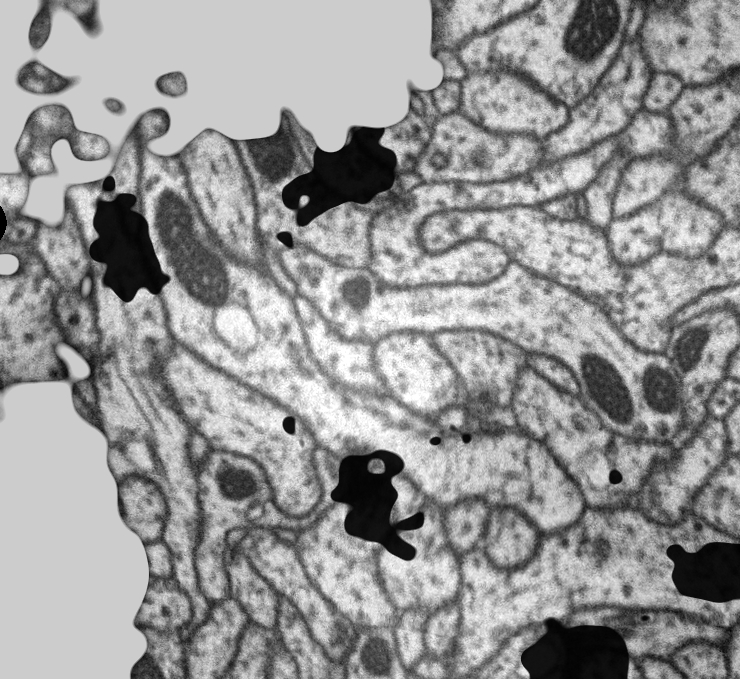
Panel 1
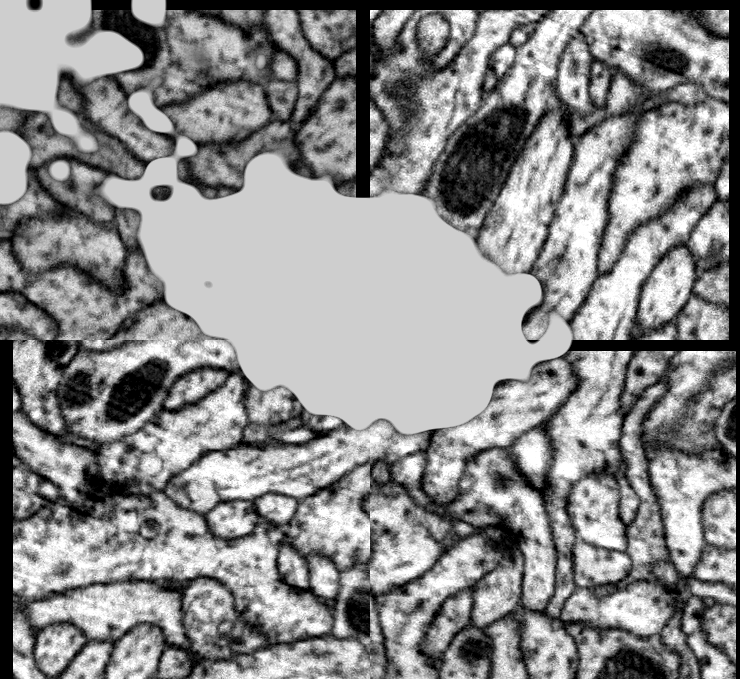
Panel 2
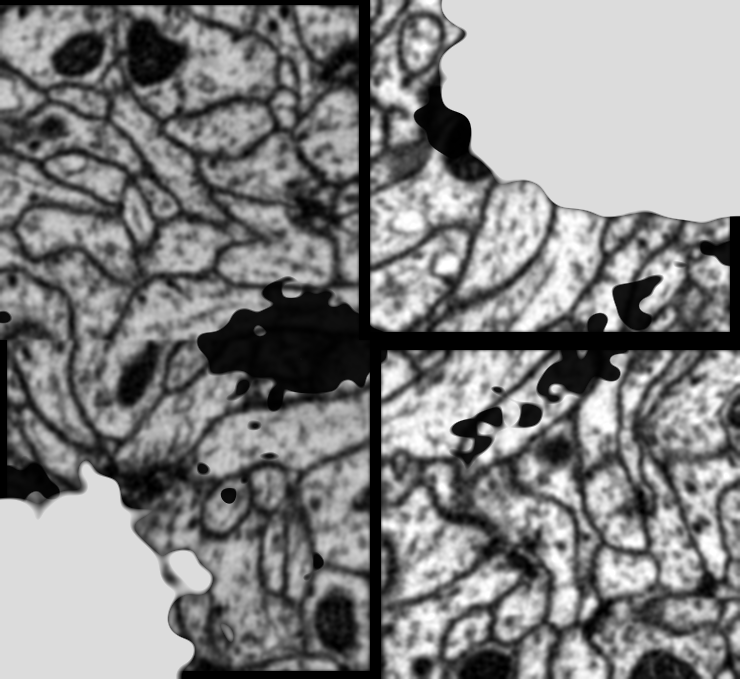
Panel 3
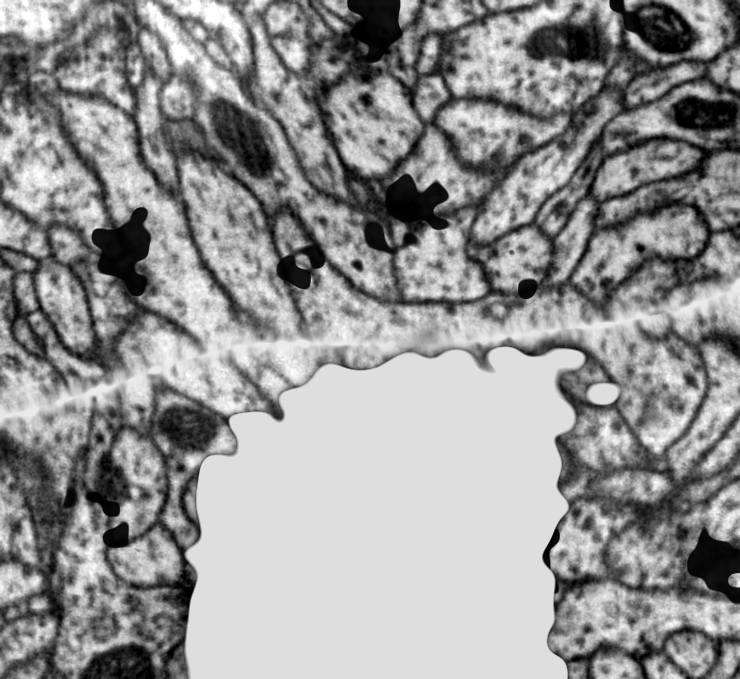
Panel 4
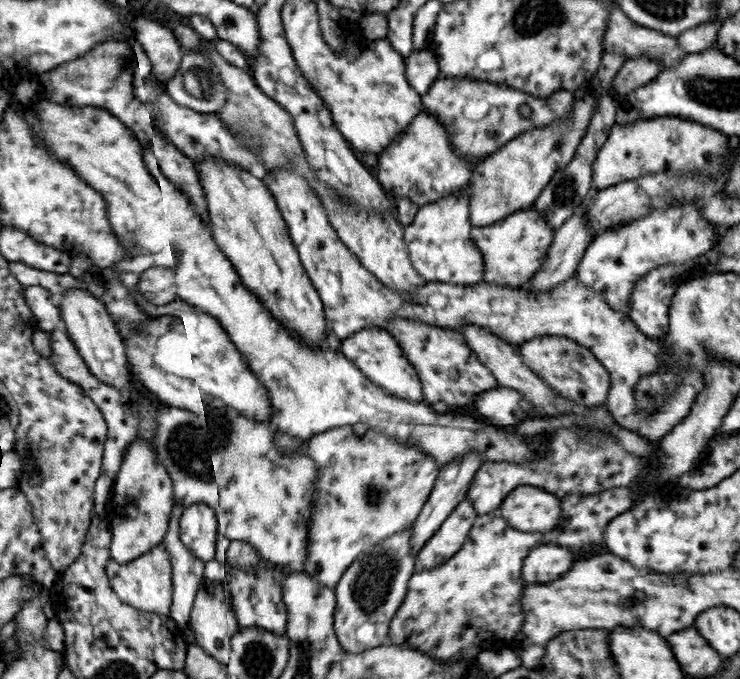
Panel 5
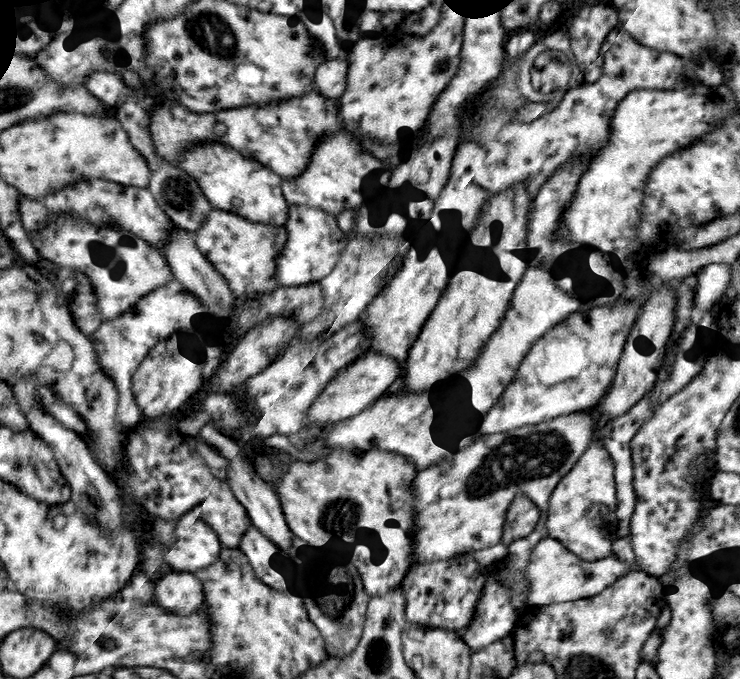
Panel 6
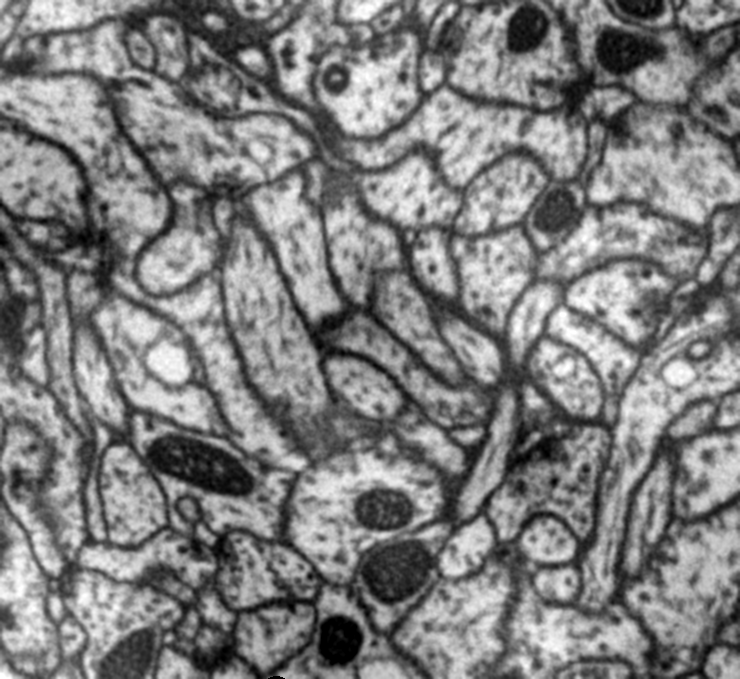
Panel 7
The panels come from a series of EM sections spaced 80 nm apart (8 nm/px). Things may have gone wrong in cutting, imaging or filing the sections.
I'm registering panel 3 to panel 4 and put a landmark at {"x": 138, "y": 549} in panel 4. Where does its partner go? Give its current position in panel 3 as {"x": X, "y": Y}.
{"x": 627, "y": 562}

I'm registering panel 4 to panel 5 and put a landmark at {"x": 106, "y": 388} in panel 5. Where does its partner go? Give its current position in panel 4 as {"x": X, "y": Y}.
{"x": 81, "y": 372}

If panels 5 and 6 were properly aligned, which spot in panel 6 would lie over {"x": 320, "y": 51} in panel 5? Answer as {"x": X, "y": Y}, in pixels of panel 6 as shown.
{"x": 434, "y": 44}

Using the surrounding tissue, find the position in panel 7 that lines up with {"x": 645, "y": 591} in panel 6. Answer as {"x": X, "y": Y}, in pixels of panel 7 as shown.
{"x": 73, "y": 578}

